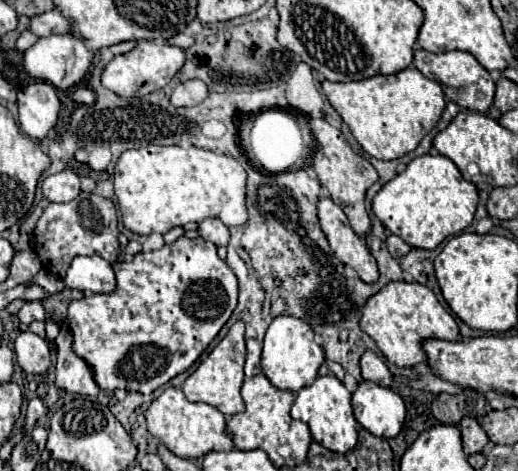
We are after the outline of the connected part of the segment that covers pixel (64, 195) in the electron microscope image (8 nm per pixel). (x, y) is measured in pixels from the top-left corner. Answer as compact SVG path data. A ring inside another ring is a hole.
M65 168L59 174L47 176L43 180L43 196L49 202L71 202L81 192L81 178L71 170Z

